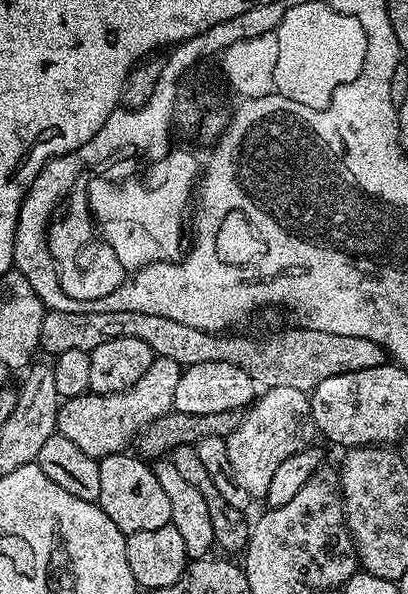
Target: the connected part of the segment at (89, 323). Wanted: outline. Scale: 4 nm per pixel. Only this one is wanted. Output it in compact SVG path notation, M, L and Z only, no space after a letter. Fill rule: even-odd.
M47 310L41 320L39 350L54 356L77 348L90 354L109 340L136 338L145 340L154 354L160 358L177 360L181 367L206 362L228 362L245 368L256 387L297 388L308 392L315 390L321 380L329 376L341 376L345 372L361 372L361 368L377 368L388 365L389 355L373 340L361 336L333 336L333 332L320 330L287 330L272 338L234 338L231 332L212 332L189 328L189 324L177 324L177 320L165 320L165 316L149 316L149 312L65 312Z

